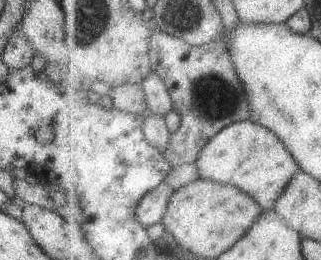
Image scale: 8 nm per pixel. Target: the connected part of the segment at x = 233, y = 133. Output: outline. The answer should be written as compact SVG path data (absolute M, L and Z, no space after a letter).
M251 119L236 122L211 138L197 164L203 179L238 186L251 194L265 210L276 208L291 180L302 170L298 159L277 133Z

